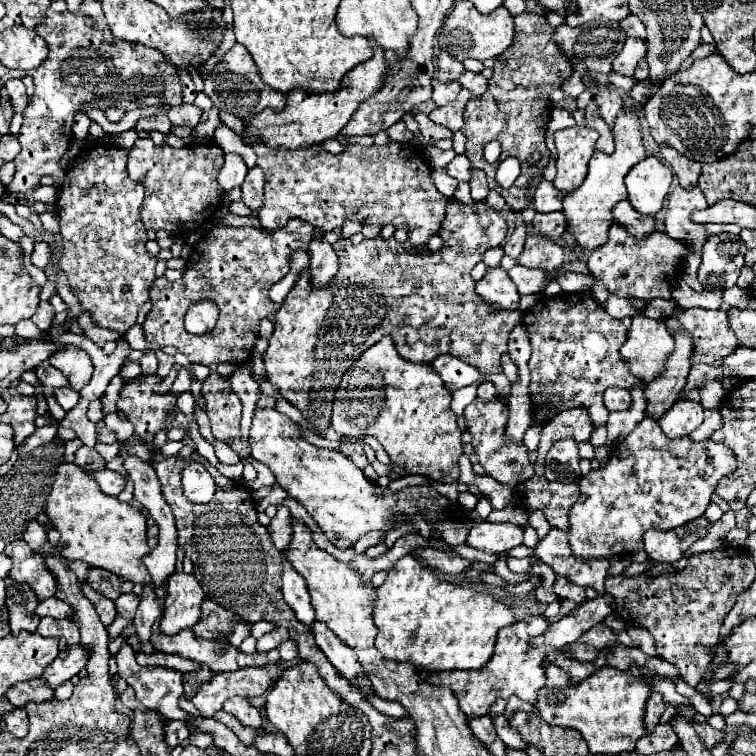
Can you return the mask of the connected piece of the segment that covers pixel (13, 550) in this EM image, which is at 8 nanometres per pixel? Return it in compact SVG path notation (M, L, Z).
M8 543L4 553L14 561L10 579L16 579L18 583L28 583L38 599L48 599L56 595L56 577L52 575L52 571L48 571L44 555L14 543Z

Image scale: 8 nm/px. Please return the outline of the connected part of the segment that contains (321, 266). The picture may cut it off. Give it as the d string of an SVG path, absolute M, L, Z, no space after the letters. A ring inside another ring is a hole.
M312 239L310 247L308 247L308 255L310 255L312 289L328 287L328 283L334 279L334 275L338 271L338 257L336 257L332 245Z

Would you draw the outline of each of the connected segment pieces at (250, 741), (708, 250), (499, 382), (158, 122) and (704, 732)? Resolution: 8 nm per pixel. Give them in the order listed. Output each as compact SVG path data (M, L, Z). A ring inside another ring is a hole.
M218 711L216 715L214 715L214 719L218 719L218 721L222 721L226 727L230 727L234 733L236 733L236 737L244 743L244 745L254 745L254 739L258 737L258 735L264 735L266 731L260 727L260 729L252 729L252 727L244 727L236 717L232 717L232 715L228 715L226 711Z
M720 233L708 237L702 247L702 265L698 269L702 287L710 291L734 287L744 265L744 253L746 245L736 235Z
M498 373L498 375L486 375L486 379L494 383L498 395L506 401L508 395L510 395L510 381L508 381L508 377L504 373Z
M152 115L152 117L144 117L136 123L136 129L138 131L160 131L164 135L170 133L170 127L172 123L168 121L166 115Z
M692 721L692 727L696 729L700 741L704 743L704 747L708 747L708 751L712 751L716 745L720 745L720 743L724 741L724 735L726 735L726 733L712 729L708 723L694 723L694 721Z

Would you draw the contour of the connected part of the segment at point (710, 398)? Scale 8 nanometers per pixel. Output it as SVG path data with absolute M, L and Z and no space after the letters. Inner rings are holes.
M708 383L708 385L700 387L698 391L700 391L700 397L702 397L702 407L706 407L706 409L720 407L720 403L722 403L722 399L726 395L720 383Z

